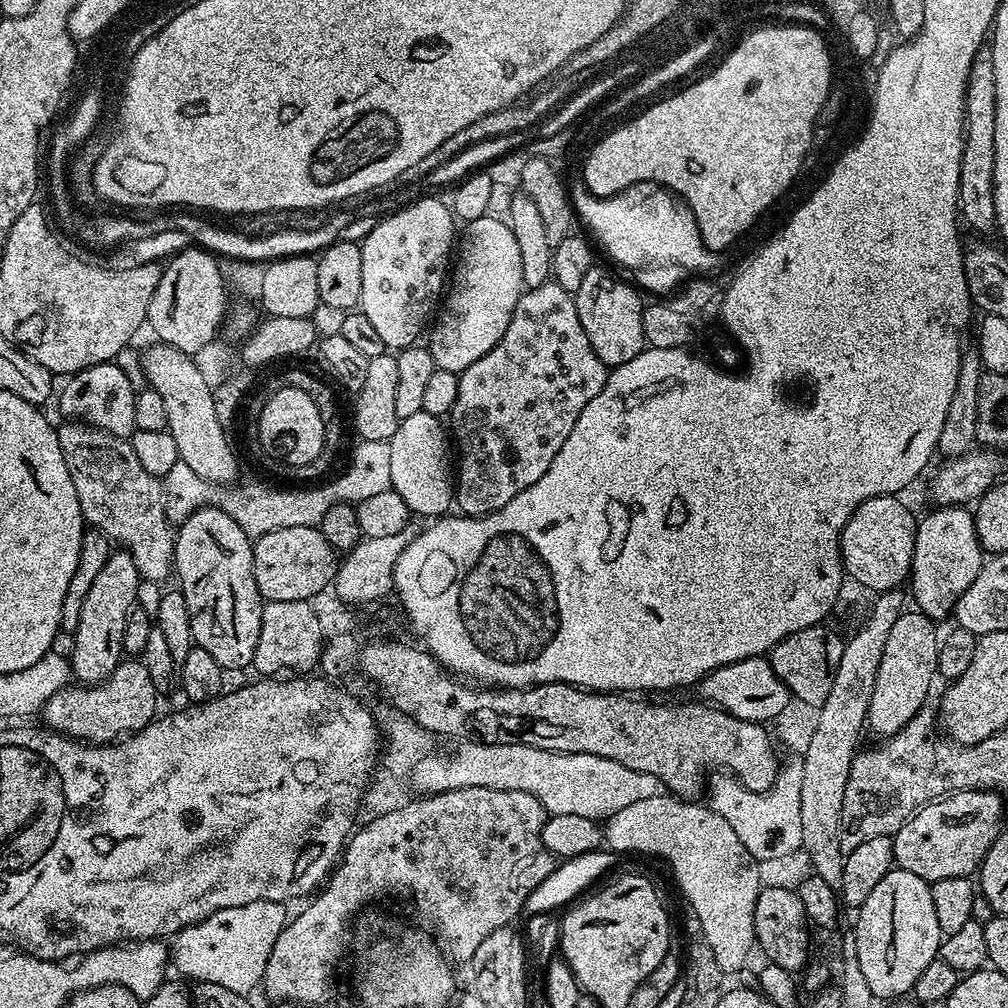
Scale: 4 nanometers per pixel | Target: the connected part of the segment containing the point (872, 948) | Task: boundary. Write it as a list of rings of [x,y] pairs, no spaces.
[[[893,867],[874,886],[855,916],[858,961],[875,999],[891,1002],[907,997],[918,982],[918,974],[940,955],[942,933],[934,915],[932,884],[918,874],[910,874],[910,870]]]

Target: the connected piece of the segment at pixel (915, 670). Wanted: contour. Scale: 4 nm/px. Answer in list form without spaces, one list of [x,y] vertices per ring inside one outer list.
[[[904,610],[900,613],[897,622],[891,627],[887,635],[886,648],[882,653],[882,660],[878,662],[878,672],[874,683],[874,692],[870,697],[867,731],[872,731],[876,738],[893,736],[914,714],[918,714],[925,707],[928,700],[928,691],[932,688],[932,679],[937,679],[938,669],[936,659],[940,653],[940,640],[936,636],[937,625],[919,610]]]

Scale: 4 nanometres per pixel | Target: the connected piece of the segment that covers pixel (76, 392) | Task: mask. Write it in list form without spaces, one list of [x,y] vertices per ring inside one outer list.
[[[109,362],[107,364],[95,364],[89,368],[84,368],[81,372],[69,375],[67,377],[68,385],[64,389],[59,389],[58,400],[60,396],[60,412],[72,422],[83,422],[92,428],[101,428],[104,432],[109,432],[115,436],[125,438],[131,437],[132,433],[137,431],[135,424],[135,400],[137,389],[132,389],[132,380],[119,368],[119,363]]]

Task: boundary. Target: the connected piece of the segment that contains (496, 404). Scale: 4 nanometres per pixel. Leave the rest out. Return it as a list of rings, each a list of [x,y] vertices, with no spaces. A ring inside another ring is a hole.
[[[554,282],[521,292],[518,306],[514,306],[514,314],[510,314],[510,326],[506,326],[506,334],[502,334],[502,338],[498,338],[496,345],[486,354],[482,354],[482,358],[478,358],[474,366],[466,366],[466,370],[459,373],[458,398],[450,413],[450,421],[452,420],[450,432],[454,437],[455,451],[458,453],[458,467],[454,472],[455,507],[465,516],[485,516],[494,510],[502,510],[502,506],[506,506],[506,502],[510,502],[514,494],[534,486],[534,482],[538,482],[538,478],[542,478],[542,474],[550,470],[550,462],[554,462],[554,454],[562,450],[562,442],[566,442],[570,430],[574,430],[574,422],[578,422],[578,414],[582,414],[582,410],[586,410],[587,404],[595,398],[598,390],[606,386],[609,371],[608,365],[602,362],[602,358],[594,354],[594,346],[590,346],[590,338],[586,338],[586,330],[582,330],[582,322],[578,322],[576,298],[573,293],[562,290],[562,286]]]

